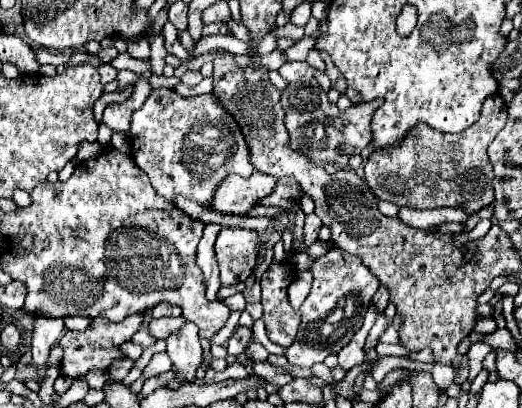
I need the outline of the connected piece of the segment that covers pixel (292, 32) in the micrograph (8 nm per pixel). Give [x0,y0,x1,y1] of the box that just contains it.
[270,22,304,41]

